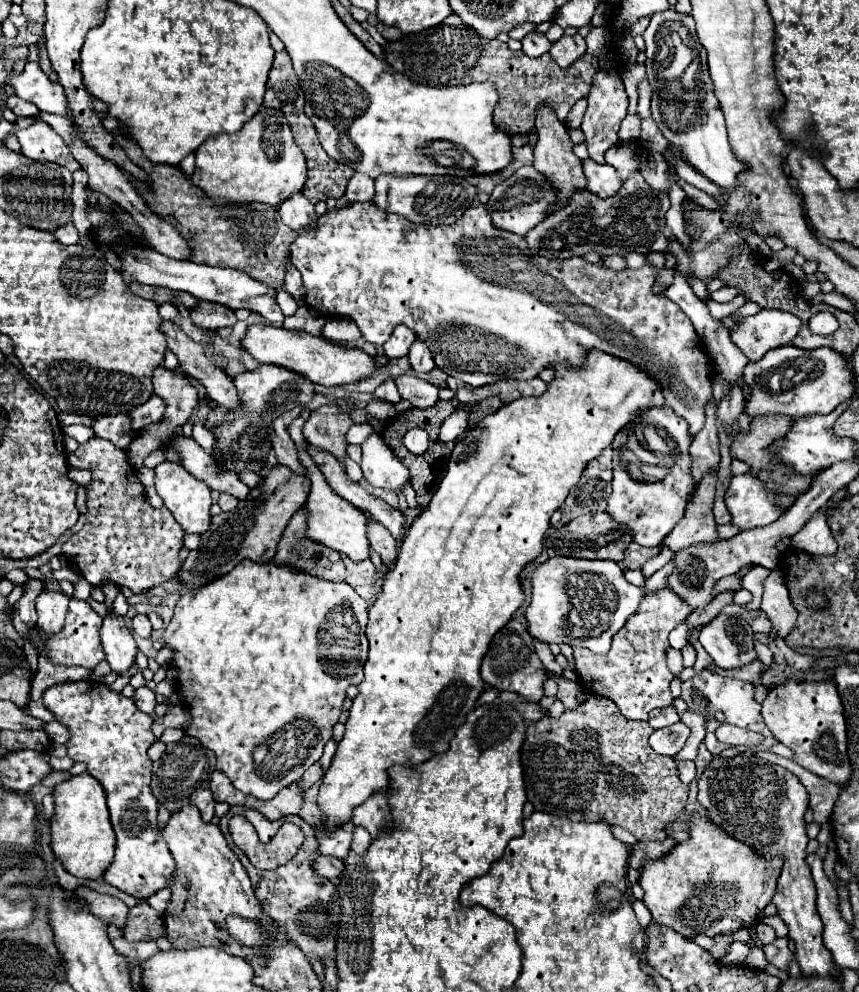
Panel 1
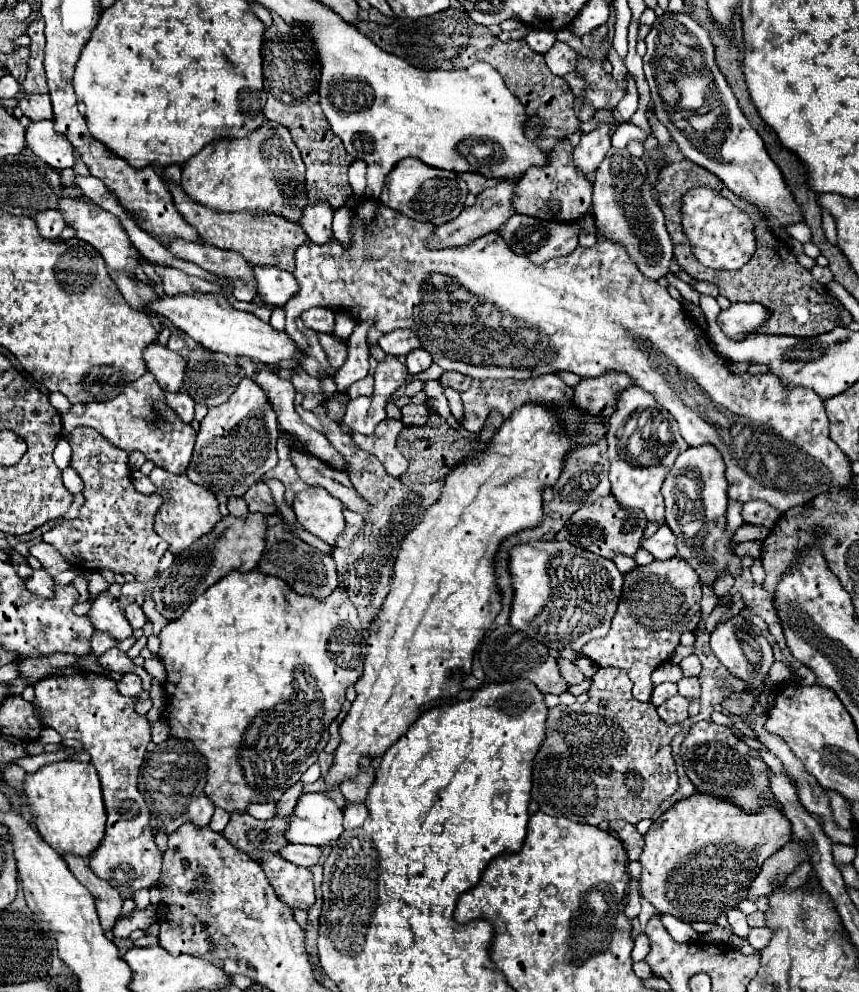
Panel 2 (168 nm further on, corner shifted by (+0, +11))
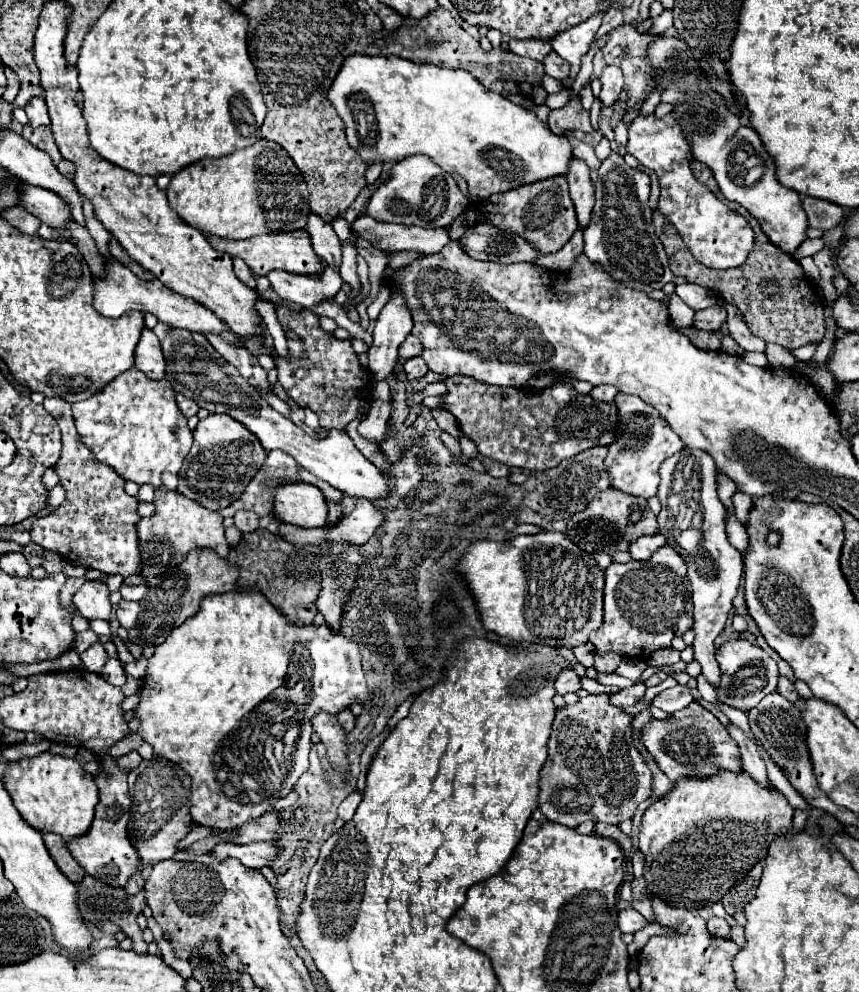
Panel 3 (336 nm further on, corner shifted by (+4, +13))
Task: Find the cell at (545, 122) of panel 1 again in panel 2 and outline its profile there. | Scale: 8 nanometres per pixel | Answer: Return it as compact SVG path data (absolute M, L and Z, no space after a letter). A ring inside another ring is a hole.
M562 140L550 150L550 164L546 168L530 168L526 176L514 188L512 208L516 214L532 216L538 220L556 220L556 222L576 222L584 216L592 202L592 186L586 176L578 174L572 164L572 146L568 140Z

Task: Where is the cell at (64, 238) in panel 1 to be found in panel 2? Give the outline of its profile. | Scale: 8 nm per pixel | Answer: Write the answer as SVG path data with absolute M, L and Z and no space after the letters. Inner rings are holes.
M46 210L46 212L38 212L34 216L34 222L38 226L38 232L42 238L58 238L60 232L64 230L64 224L62 224L62 216L58 210Z

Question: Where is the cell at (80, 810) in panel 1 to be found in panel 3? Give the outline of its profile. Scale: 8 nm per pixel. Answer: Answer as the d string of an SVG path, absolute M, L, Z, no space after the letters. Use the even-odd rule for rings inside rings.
M50 752L34 758L20 758L10 762L4 772L4 786L20 812L20 816L38 832L58 834L64 840L74 840L90 830L94 808L98 804L98 788L92 774L84 772L80 762Z

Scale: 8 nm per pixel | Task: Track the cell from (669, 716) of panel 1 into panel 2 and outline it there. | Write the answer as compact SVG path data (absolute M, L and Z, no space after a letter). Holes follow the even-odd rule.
M670 682L658 684L658 686L654 686L654 692L652 692L652 698L650 698L650 702L652 702L654 706L658 706L658 704L664 704L664 702L666 702L670 696L674 696L674 692L678 692L676 684L670 684Z

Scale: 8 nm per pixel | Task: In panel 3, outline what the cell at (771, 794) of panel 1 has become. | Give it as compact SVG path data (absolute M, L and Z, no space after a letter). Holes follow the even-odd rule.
M698 702L688 704L670 720L654 720L646 724L640 738L672 782L678 782L680 778L708 778L720 772L742 772L738 744L730 738L720 720Z

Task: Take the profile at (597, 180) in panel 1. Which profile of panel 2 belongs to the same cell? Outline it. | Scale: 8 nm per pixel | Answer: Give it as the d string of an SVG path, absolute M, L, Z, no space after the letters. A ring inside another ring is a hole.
M610 148L596 170L592 204L598 234L614 244L622 244L648 280L660 280L670 272L672 242L664 226L664 214L652 196L652 182L642 158L634 158L626 148Z

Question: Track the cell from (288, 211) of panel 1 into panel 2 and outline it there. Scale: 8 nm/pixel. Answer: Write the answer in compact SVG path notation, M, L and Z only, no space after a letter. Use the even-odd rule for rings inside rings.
M318 202L318 206L306 206L300 226L316 244L328 244L332 240L332 214L334 210L328 204Z

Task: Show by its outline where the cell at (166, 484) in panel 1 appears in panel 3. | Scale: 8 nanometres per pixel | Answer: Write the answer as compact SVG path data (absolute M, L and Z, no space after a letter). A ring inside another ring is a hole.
M164 486L156 488L154 492L154 514L150 518L142 518L138 522L138 536L140 536L140 550L142 550L142 576L150 578L158 574L158 566L176 566L184 560L184 556L192 548L212 548L220 556L228 556L228 542L224 538L222 516L218 512L206 510L192 502L184 494L176 490L166 490Z

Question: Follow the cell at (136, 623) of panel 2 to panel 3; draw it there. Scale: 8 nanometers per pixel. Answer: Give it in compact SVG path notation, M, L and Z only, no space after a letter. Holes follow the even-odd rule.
M120 600L118 610L116 610L116 616L118 616L120 624L122 624L126 630L134 628L138 614L140 614L140 606L138 606L138 602L126 602L126 600Z

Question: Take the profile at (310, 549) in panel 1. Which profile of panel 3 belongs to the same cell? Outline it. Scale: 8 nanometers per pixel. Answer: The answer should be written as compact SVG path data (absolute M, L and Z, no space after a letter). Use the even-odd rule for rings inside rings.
M254 530L244 534L238 546L230 550L230 564L240 568L240 578L236 588L254 586L264 592L268 602L280 608L290 620L298 624L310 624L318 614L316 600L320 594L320 558L314 552L296 548L294 544L282 540L268 530Z

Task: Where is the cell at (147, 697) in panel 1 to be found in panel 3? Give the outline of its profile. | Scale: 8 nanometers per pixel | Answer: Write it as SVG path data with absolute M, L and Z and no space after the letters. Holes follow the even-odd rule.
M108 658L102 674L100 674L106 682L110 682L112 686L124 686L126 684L126 672L124 672L124 664L116 658Z

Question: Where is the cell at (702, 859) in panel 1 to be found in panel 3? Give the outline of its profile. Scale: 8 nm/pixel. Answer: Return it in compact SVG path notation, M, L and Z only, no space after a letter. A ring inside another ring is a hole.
M722 772L712 778L682 778L642 816L638 848L646 858L644 880L648 892L668 906L700 910L722 900L734 886L736 878L744 876L752 866L766 858L768 846L776 836L786 836L792 828L792 806L778 790L768 790L754 782L746 772Z

